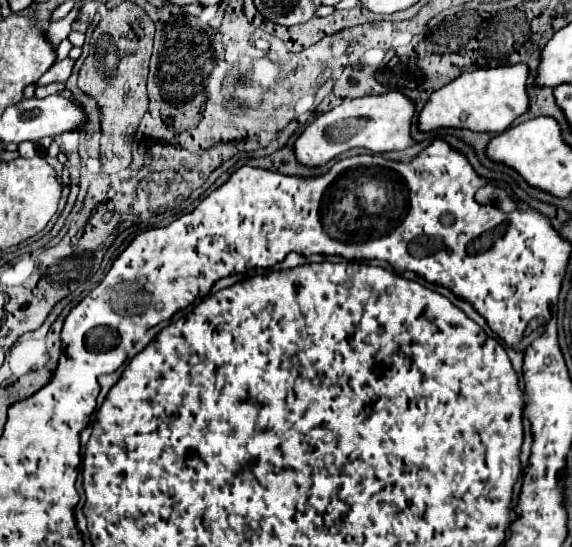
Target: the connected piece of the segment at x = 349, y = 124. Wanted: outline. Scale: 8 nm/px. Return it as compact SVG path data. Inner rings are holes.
M400 91L346 99L342 105L334 107L332 111L316 117L302 131L302 135L294 143L296 157L302 165L316 167L316 165L326 165L330 159L354 147L364 147L370 149L372 153L408 149L414 143L410 133L414 113L416 113L414 101Z

